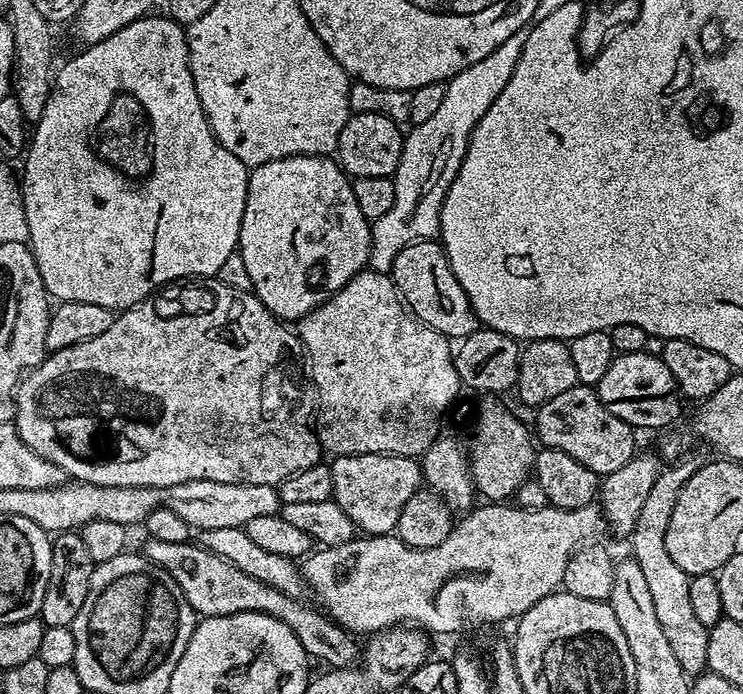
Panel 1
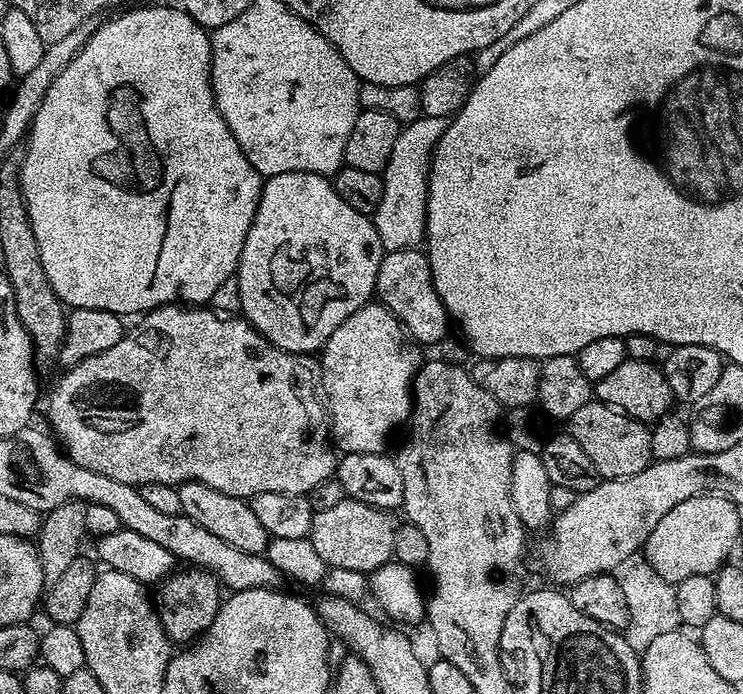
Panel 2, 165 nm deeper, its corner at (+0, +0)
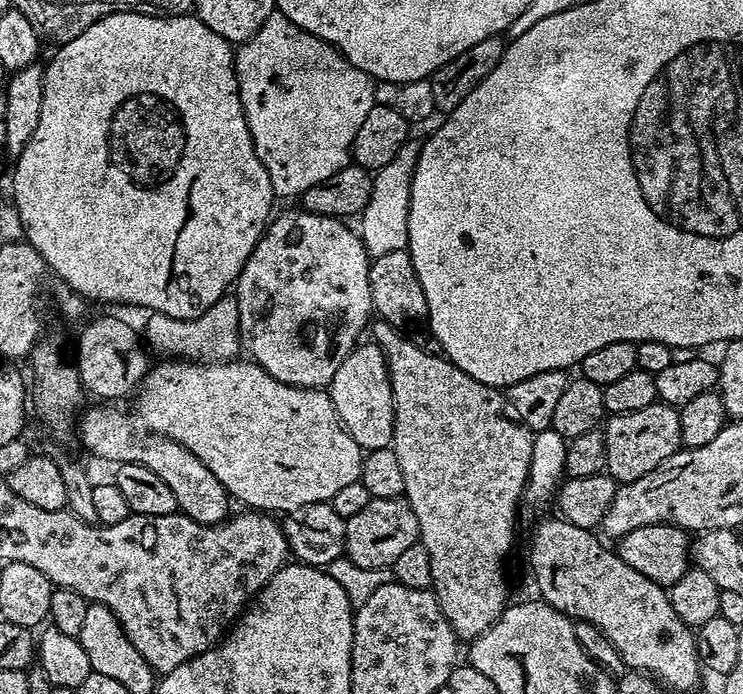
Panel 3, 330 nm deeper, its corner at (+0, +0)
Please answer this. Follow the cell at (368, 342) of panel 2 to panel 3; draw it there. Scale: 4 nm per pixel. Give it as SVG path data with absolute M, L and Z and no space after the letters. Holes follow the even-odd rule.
M374 342L357 343L349 356L338 366L326 389L334 402L334 410L341 424L358 442L361 450L387 448L392 443L394 430L394 402L384 351Z

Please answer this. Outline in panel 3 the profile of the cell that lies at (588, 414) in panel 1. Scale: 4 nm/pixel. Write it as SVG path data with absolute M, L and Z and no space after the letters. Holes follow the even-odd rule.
M657 402L650 406L642 406L642 410L633 412L617 412L609 415L602 424L604 438L604 467L607 475L617 485L629 484L642 474L650 474L666 458L681 451L680 414L673 405Z

